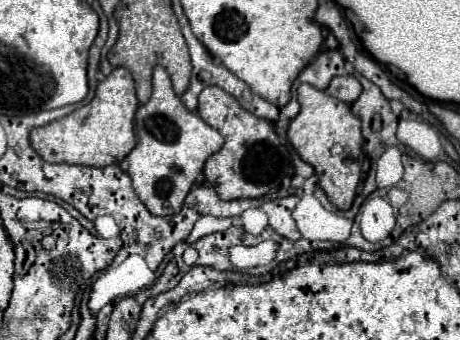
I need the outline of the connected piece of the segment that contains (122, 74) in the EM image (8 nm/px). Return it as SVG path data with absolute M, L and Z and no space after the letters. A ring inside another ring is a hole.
M115 68L99 86L95 98L75 112L31 130L31 146L45 162L65 162L81 166L109 166L123 162L135 148L133 118L139 108L135 82L127 68Z

